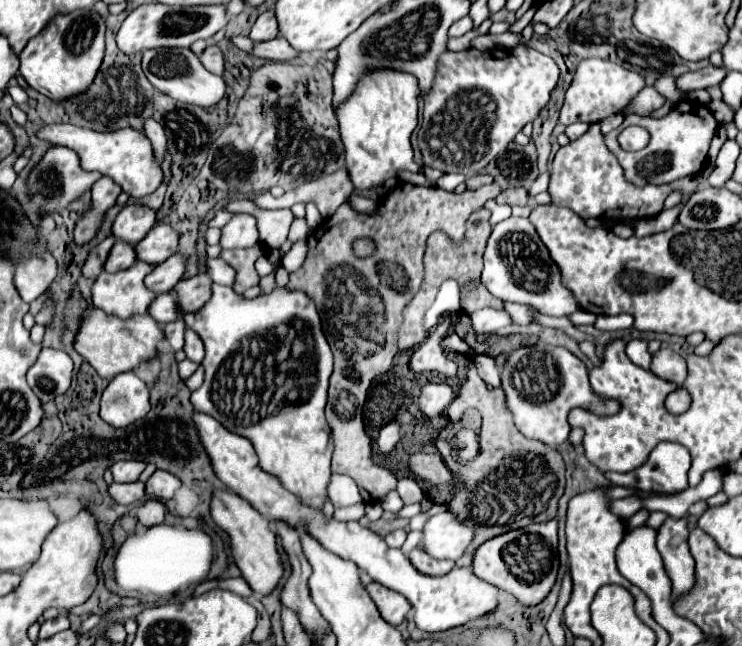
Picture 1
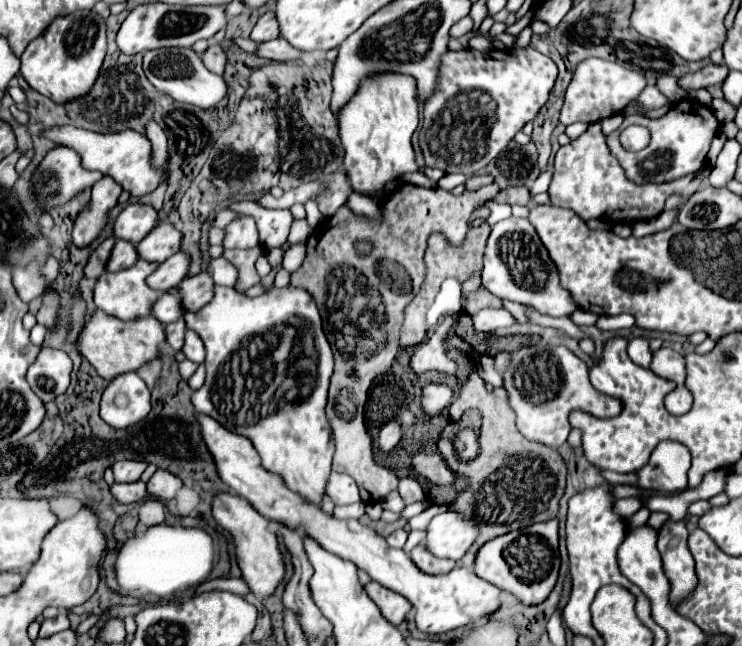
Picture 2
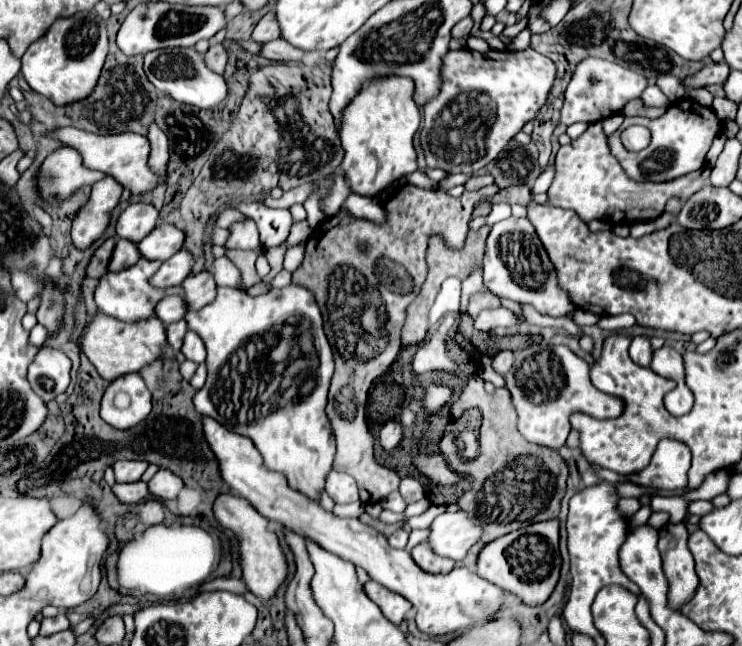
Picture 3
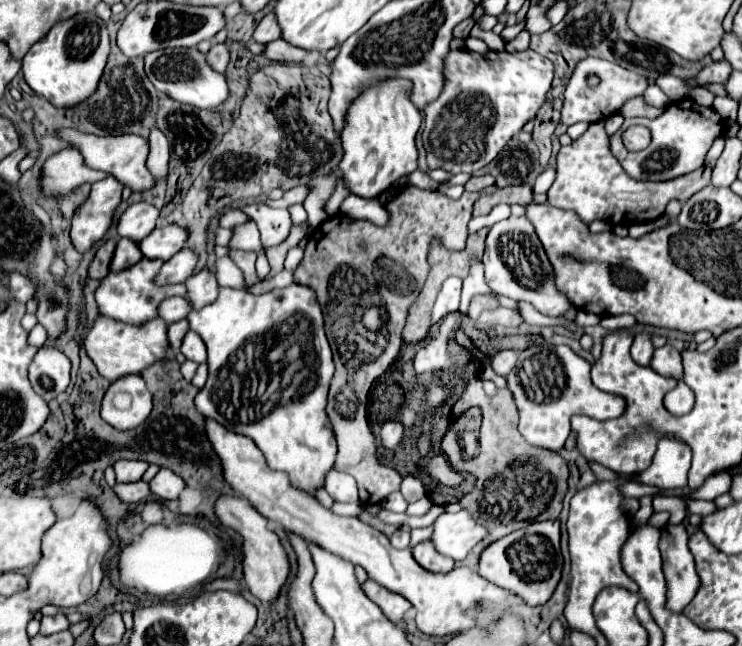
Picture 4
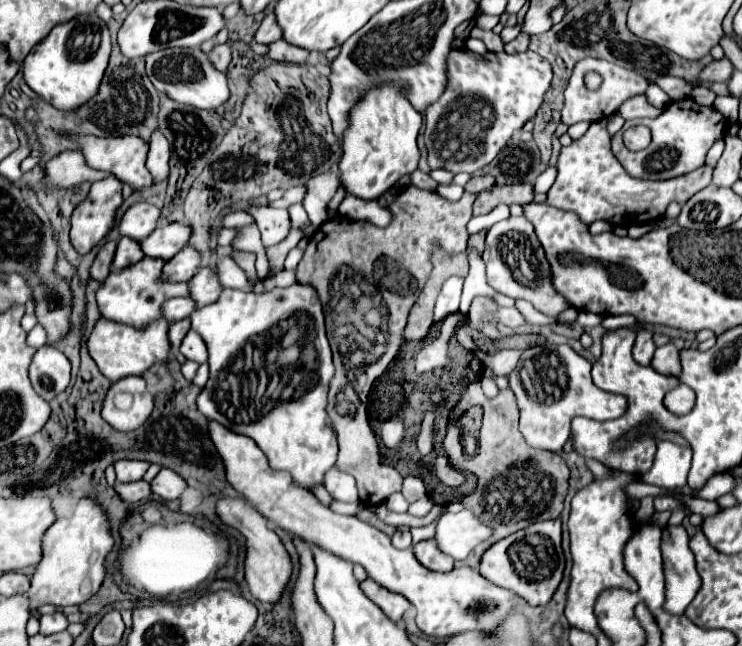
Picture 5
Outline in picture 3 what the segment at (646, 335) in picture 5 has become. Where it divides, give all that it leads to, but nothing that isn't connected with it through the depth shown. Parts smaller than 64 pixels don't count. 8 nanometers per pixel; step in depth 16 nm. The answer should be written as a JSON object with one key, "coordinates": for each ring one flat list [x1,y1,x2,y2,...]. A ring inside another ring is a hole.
{"coordinates":[[640,334,632,339,629,348,629,354,632,360,636,360,636,364,640,366,650,366,652,360,652,346,650,346,650,338,646,334]]}

